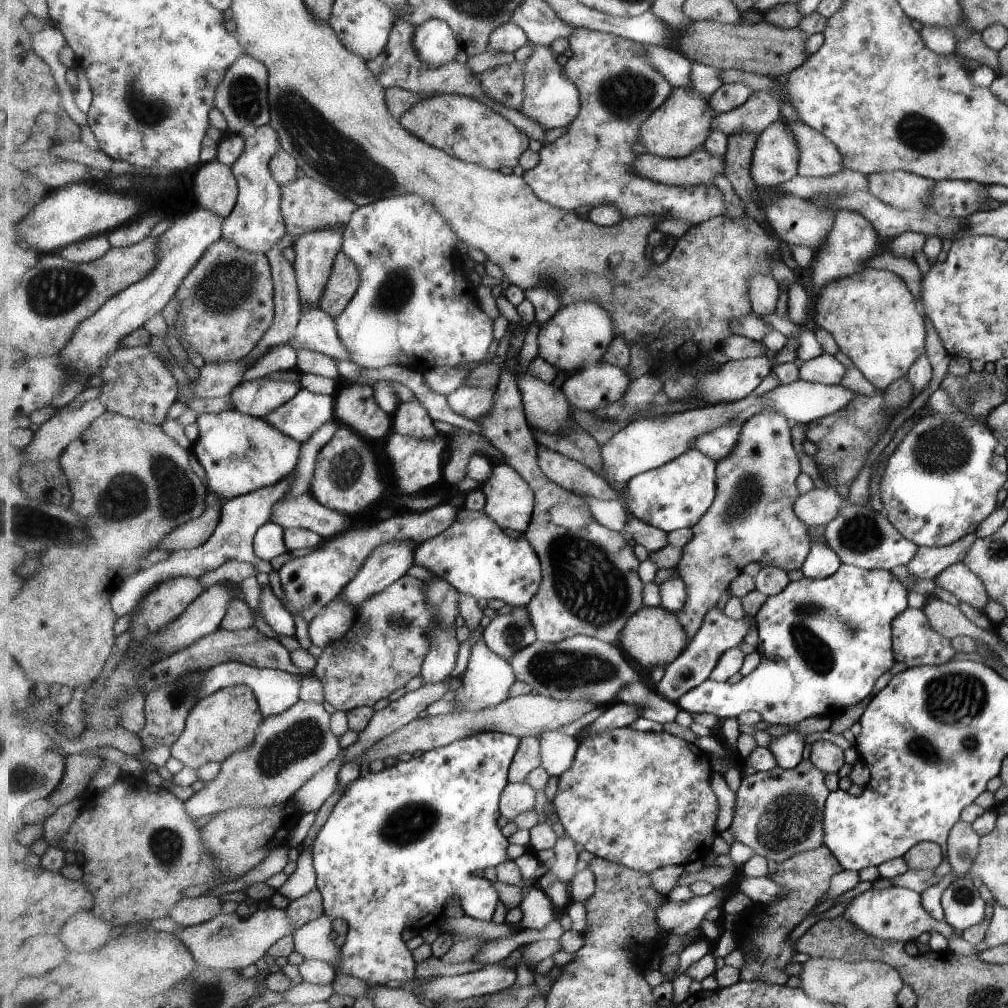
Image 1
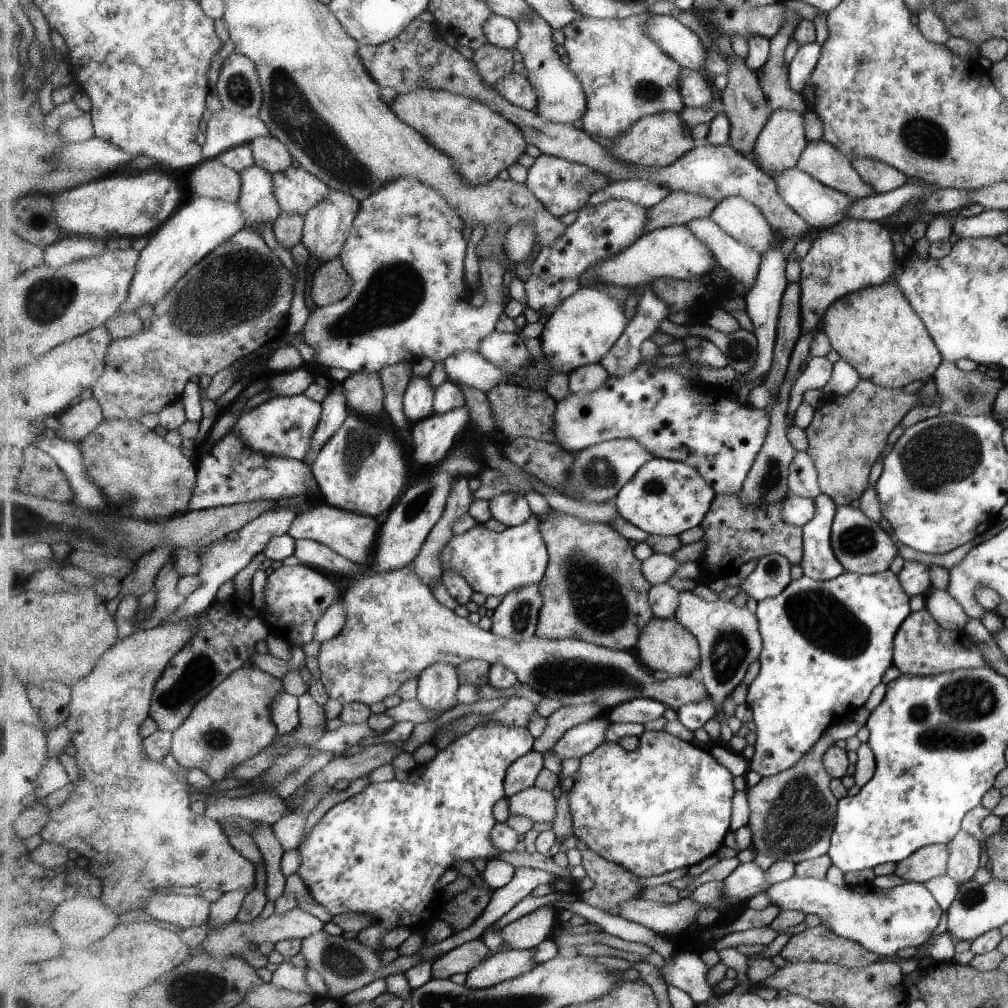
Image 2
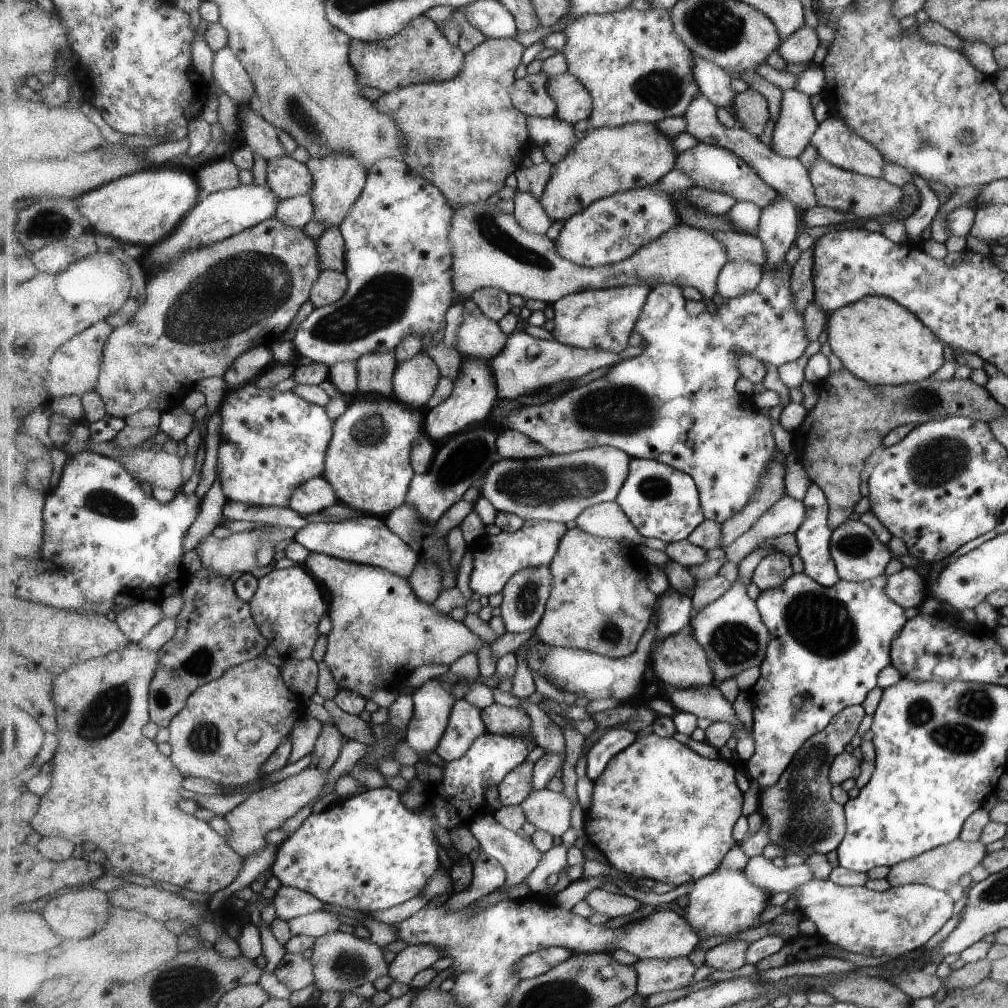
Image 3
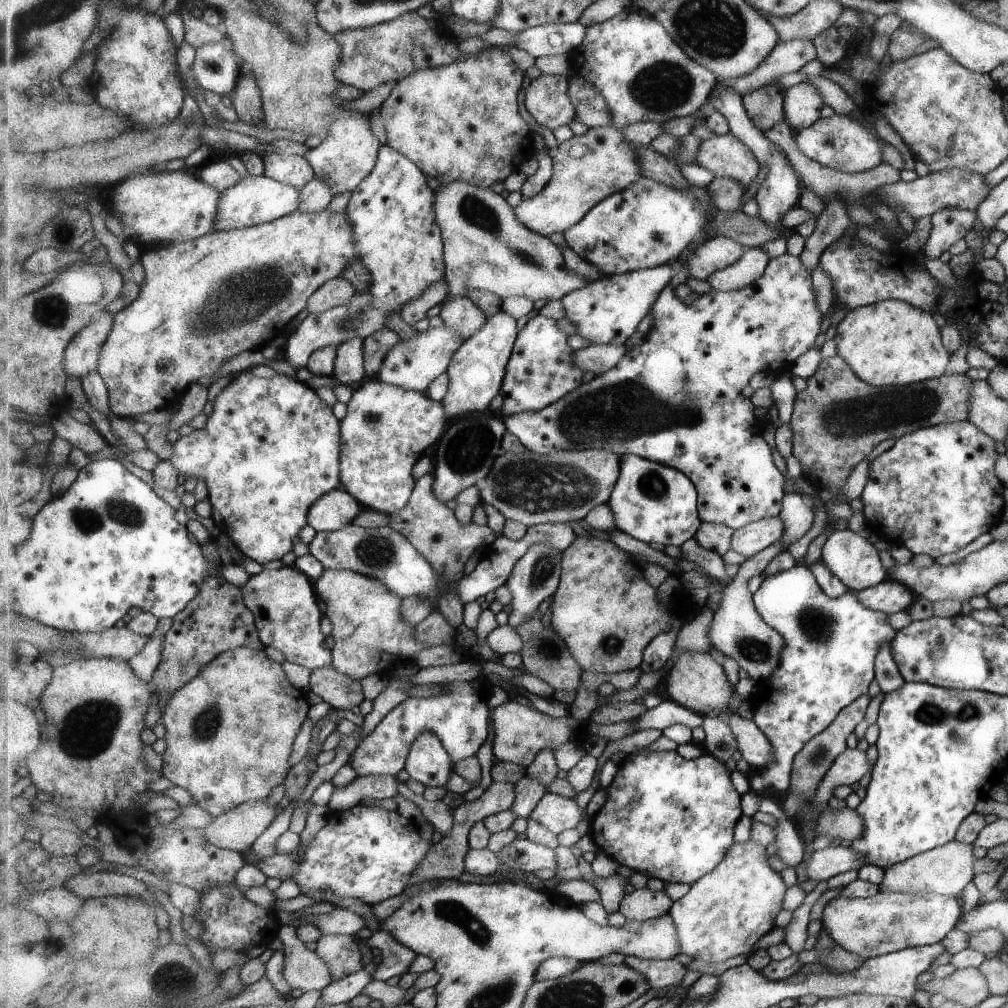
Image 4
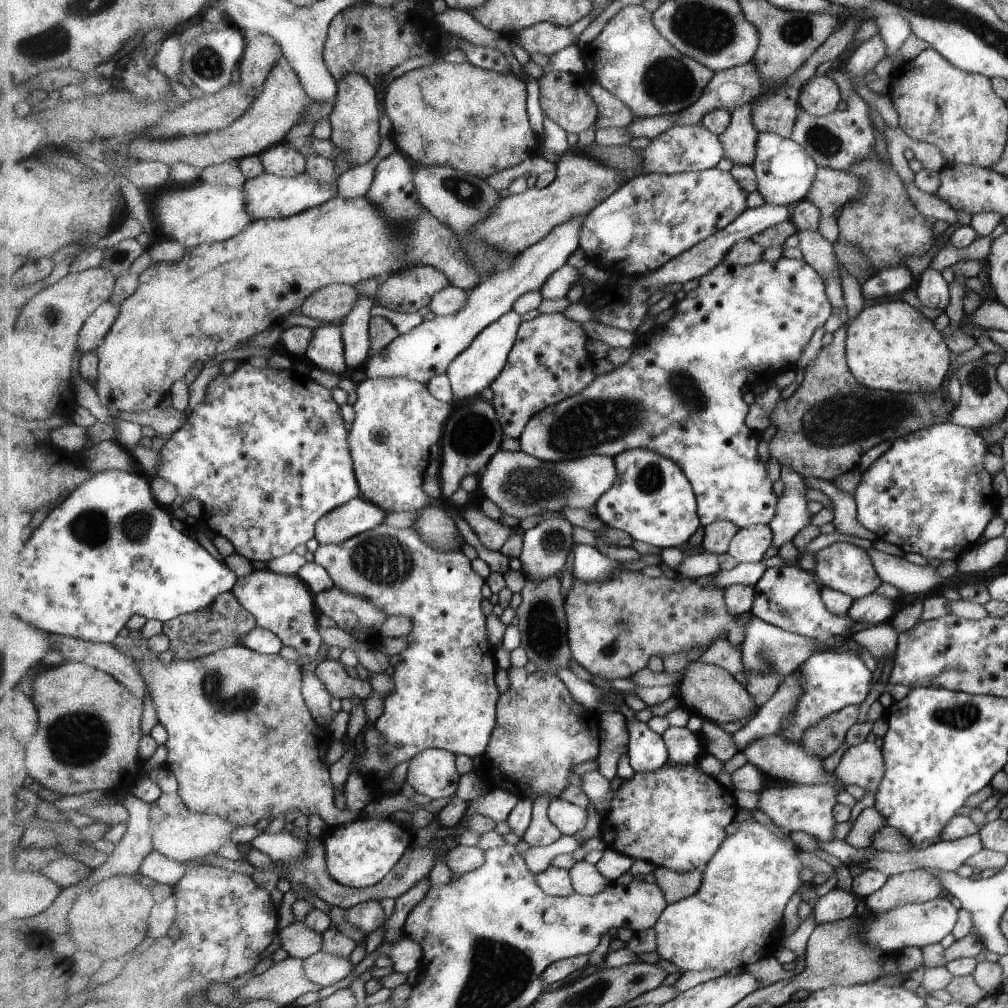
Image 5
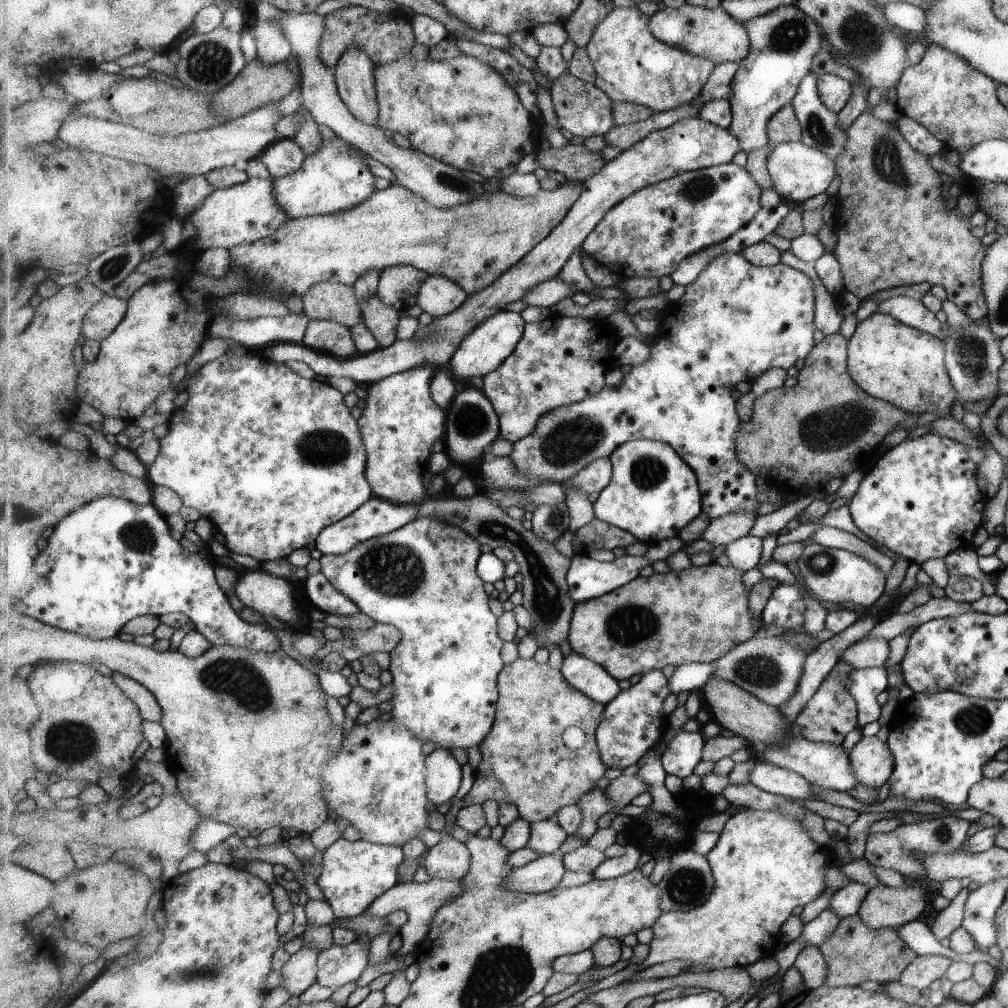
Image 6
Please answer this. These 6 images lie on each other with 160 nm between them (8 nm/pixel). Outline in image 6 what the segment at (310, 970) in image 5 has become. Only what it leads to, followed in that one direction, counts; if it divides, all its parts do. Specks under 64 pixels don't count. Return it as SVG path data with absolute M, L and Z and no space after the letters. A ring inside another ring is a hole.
M352 942L342 947L333 945L322 950L318 956L318 984L337 989L356 981L370 962L365 944Z

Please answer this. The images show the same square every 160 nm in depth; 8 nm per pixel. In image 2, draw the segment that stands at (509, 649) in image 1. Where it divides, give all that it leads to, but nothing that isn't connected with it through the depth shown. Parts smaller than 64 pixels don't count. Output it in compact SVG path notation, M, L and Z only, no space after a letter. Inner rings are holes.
M541 584L511 590L491 618L492 632L515 641L533 638L538 630L543 602Z

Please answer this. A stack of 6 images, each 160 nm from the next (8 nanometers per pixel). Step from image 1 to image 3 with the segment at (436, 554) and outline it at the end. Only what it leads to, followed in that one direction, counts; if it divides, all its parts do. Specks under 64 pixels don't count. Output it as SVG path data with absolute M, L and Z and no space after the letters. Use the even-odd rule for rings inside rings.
M529 520L517 532L502 531L494 536L486 535L478 545L471 547L472 573L470 574L470 589L481 597L493 596L502 592L509 580L520 571L527 568L549 567L557 556L559 544L563 536L569 532L563 523L547 522L545 520Z

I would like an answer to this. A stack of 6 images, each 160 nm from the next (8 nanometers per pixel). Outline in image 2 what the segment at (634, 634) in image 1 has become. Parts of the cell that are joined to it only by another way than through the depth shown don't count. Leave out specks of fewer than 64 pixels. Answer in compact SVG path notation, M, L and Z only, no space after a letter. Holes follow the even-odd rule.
M653 618L651 624L647 624L646 630L643 630L635 652L651 672L661 671L673 677L684 677L687 672L693 674L701 666L700 641L676 619Z

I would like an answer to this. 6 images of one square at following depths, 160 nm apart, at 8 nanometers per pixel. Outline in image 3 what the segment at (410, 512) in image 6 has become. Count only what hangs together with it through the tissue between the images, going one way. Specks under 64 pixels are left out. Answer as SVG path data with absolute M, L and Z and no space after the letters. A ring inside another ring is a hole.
M313 478L307 484L301 484L293 496L289 506L303 516L313 516L315 512L323 512L335 504L339 504L339 496L335 488L325 478Z

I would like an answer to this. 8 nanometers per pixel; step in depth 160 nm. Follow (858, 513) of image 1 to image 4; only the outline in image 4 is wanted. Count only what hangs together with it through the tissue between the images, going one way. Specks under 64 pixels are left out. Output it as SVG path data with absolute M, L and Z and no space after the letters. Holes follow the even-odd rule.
M837 530L827 536L821 548L821 562L827 566L827 570L841 581L847 589L861 591L865 588L874 587L887 579L887 571L881 565L878 551L873 548L872 544L851 532L851 530Z

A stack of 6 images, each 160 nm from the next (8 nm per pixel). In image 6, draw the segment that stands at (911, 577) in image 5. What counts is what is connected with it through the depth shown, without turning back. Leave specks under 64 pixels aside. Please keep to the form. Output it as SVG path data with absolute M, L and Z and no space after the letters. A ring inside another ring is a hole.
M824 526L816 530L810 537L814 543L824 547L846 550L863 557L865 560L870 561L872 565L875 565L875 568L881 569L883 574L887 574L894 563L889 557L878 551L868 540L860 539L835 527Z

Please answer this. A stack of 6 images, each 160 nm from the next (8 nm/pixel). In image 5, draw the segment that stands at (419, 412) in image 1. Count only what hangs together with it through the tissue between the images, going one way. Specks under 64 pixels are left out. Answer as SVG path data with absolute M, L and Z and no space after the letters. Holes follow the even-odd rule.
M587 215L571 219L555 227L545 239L524 250L511 268L505 269L479 283L470 291L467 304L454 315L435 316L430 321L400 334L393 343L370 357L362 368L367 378L408 378L428 384L435 376L447 373L450 364L465 352L490 324L506 315L515 301L526 292L541 290L547 279L561 268L567 258L580 247L580 232Z

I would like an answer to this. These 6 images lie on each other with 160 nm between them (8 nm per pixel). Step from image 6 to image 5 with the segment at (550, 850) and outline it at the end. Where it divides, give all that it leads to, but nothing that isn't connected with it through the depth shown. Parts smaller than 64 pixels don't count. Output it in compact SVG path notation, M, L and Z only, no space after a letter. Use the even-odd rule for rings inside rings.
M550 794L538 796L534 800L533 818L523 836L532 847L544 847L553 844L564 835L548 817L548 808L552 800Z

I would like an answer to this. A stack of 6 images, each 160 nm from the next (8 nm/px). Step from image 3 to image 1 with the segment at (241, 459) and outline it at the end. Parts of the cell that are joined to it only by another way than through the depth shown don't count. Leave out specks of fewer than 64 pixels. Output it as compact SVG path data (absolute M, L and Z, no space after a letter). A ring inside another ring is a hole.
M301 389L295 398L267 414L263 420L283 432L283 436L289 436L303 444L321 426L336 417L335 404L335 394L326 396Z

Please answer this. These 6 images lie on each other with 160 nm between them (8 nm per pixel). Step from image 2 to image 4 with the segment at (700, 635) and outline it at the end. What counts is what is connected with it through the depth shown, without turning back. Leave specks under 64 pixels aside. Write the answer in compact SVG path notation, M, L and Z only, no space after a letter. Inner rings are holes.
M783 540L775 542L770 548L763 550L753 558L749 558L745 564L740 566L738 573L732 578L733 582L729 588L725 588L723 600L721 600L721 610L715 612L713 624L711 624L711 642L715 649L723 656L732 657L748 674L749 678L755 682L768 679L773 676L777 666L781 664L781 656L785 652L785 638L774 630L757 611L753 594L749 590L749 580L757 574L763 574L765 568L771 564L775 556L779 556L785 548ZM783 546L783 548L781 548Z

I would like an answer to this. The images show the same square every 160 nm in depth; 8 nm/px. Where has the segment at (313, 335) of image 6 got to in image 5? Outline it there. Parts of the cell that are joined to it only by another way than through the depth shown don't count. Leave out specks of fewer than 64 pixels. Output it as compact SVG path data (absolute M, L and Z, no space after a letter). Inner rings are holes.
M341 326L314 328L314 340L307 349L307 359L313 367L345 377L349 370Z

